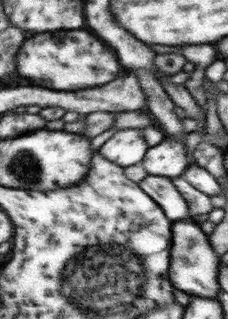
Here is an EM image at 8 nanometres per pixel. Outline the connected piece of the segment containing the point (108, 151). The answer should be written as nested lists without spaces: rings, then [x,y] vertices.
[[[142,128],[121,129],[121,132],[117,132],[109,142],[101,146],[101,154],[105,154],[105,158],[125,168],[143,163],[148,151],[149,144]]]

